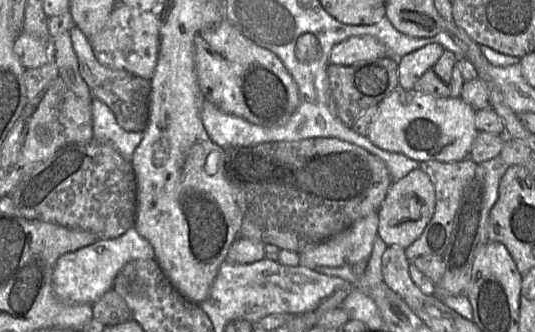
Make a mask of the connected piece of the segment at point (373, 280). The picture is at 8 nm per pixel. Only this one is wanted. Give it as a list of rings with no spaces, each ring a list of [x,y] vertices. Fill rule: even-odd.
[[[377,235],[372,253],[366,262],[341,267],[318,266],[314,270],[325,276],[336,276],[351,283],[355,289],[370,293],[372,287],[383,281],[382,256],[387,249],[386,243]]]

